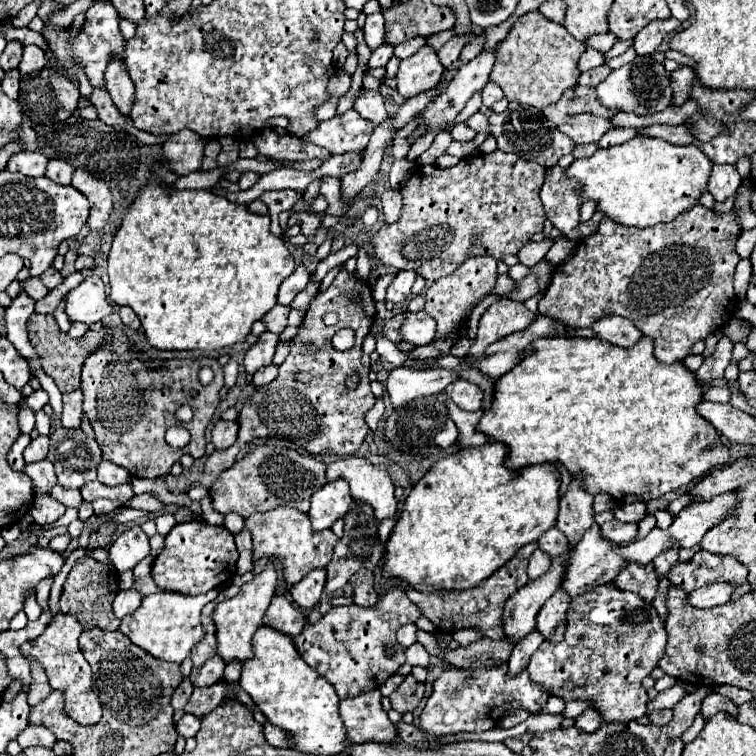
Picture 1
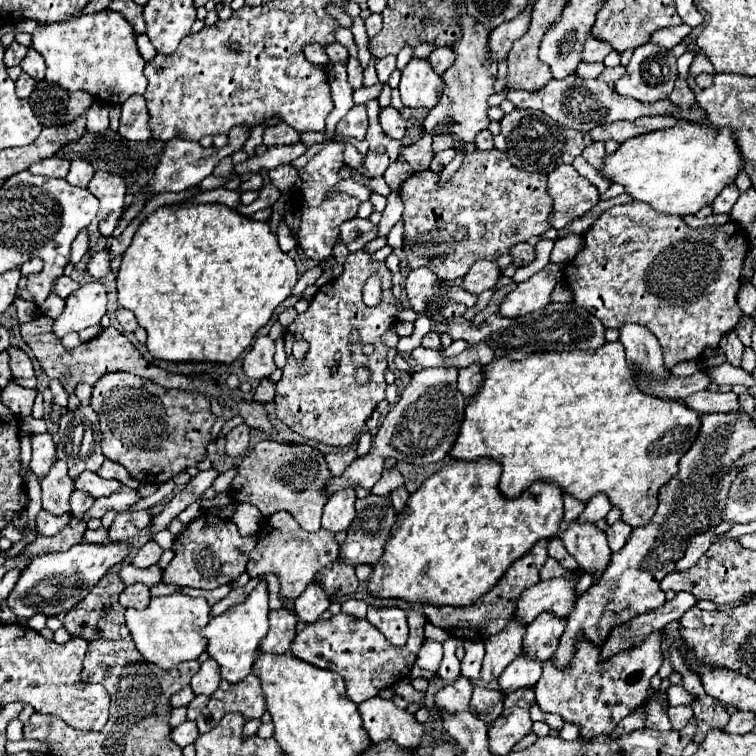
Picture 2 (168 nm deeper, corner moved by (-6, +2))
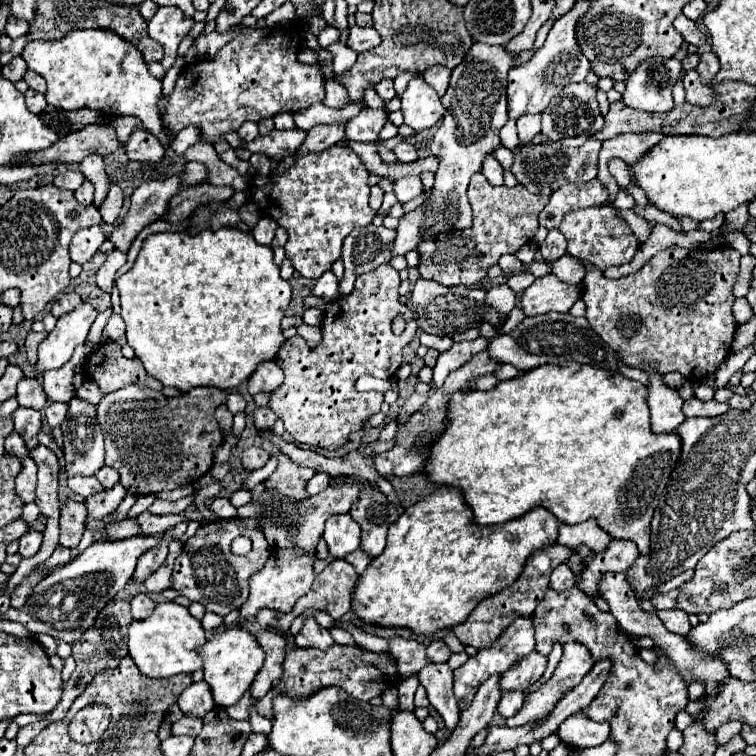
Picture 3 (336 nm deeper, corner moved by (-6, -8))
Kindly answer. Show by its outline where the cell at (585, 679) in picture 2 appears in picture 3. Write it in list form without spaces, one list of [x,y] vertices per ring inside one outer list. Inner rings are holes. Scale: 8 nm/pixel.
[[[582,710],[568,716],[558,728],[556,736],[570,746],[598,746],[610,738],[610,724],[608,722],[596,722],[588,718]]]

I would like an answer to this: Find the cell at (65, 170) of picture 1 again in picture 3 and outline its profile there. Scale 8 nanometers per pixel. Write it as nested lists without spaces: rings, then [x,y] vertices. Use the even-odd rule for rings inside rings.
[[[84,180],[84,184],[74,192],[76,194],[76,200],[80,204],[92,204],[92,198],[94,198],[94,184],[90,180]]]

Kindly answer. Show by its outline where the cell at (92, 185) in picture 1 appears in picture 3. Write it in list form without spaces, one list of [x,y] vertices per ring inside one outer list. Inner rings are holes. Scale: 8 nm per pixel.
[[[112,182],[110,190],[108,190],[108,196],[100,204],[100,214],[102,214],[104,224],[108,224],[108,226],[116,224],[120,208],[122,208],[122,202],[124,202],[124,192],[122,192],[122,188],[118,184]]]

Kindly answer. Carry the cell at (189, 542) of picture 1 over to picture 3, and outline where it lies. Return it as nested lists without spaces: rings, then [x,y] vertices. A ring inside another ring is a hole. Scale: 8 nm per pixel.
[[[218,520],[198,528],[198,532],[186,540],[182,554],[176,558],[172,572],[172,590],[180,592],[192,602],[204,604],[206,610],[220,616],[230,614],[240,608],[248,598],[248,578],[264,566],[270,554],[270,544],[266,536],[256,528],[238,528],[234,522]],[[238,536],[248,536],[252,540],[252,550],[246,556],[234,556],[230,544]]]

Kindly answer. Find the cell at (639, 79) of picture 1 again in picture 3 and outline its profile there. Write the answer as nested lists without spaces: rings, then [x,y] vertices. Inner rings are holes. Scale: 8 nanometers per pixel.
[[[648,58],[626,80],[622,102],[636,110],[668,112],[672,110],[672,86],[682,70],[676,58]]]

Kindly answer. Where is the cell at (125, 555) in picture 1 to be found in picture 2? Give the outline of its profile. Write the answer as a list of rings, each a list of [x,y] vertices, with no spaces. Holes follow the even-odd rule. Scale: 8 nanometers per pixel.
[[[148,542],[146,546],[142,546],[140,550],[138,550],[138,554],[136,554],[136,558],[134,558],[134,566],[136,568],[150,568],[150,566],[154,566],[158,560],[160,560],[160,556],[162,556],[162,548],[156,544],[156,542]]]

